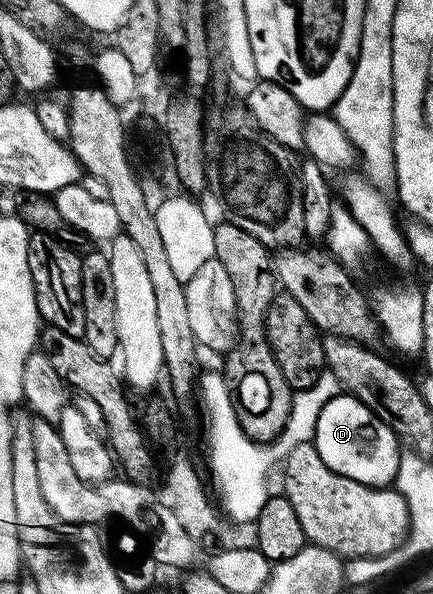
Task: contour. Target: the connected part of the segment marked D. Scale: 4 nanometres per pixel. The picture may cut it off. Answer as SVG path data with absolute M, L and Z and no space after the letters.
M332 397L323 411L319 411L319 423L313 432L312 443L319 451L323 463L327 463L331 471L347 475L347 479L355 479L374 487L389 487L397 480L397 468L403 454L399 438L358 397Z

